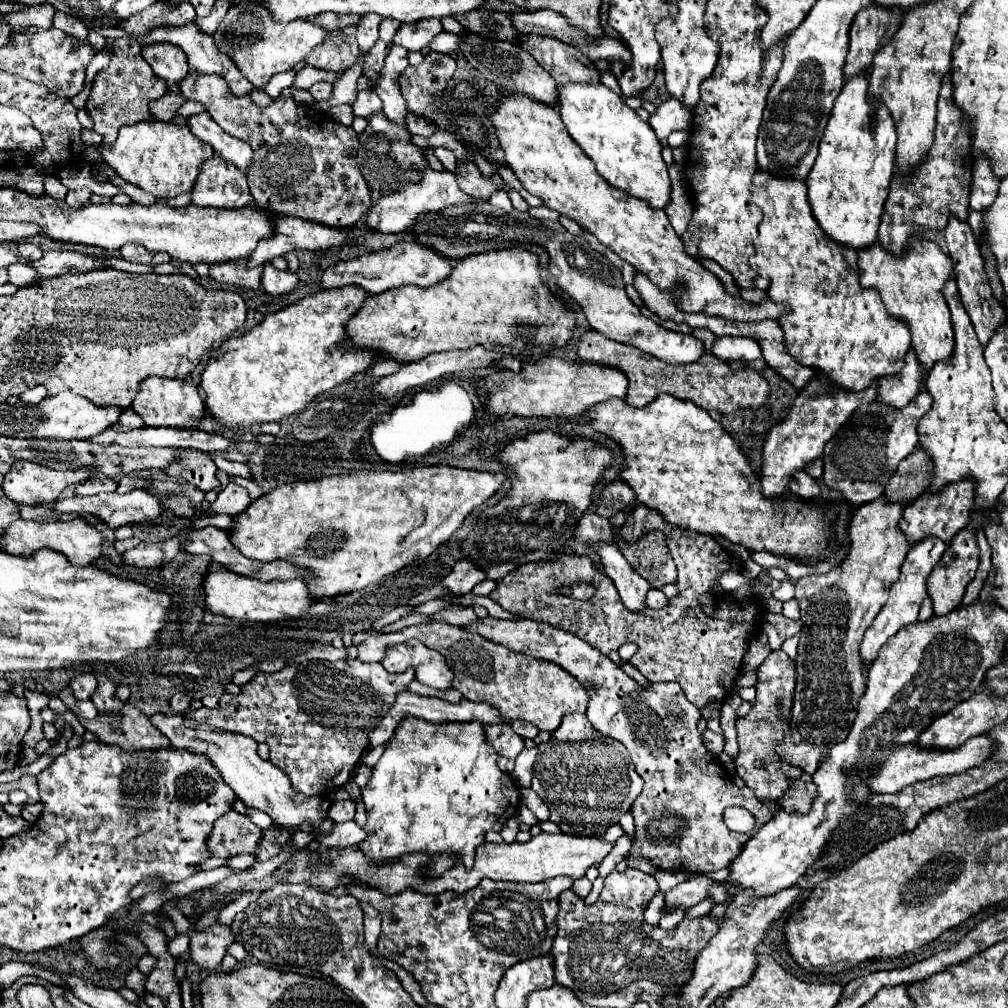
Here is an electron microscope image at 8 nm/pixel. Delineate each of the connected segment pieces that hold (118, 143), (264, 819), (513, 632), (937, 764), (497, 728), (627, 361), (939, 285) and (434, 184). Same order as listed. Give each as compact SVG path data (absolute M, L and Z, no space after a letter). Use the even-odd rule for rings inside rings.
M140 121L136 125L126 125L118 131L118 139L108 145L84 145L86 161L104 161L122 179L152 193L158 199L170 199L180 193L188 193L198 177L198 167L202 161L210 159L214 149L200 141L188 125L174 125L164 121Z
M248 809L248 815L250 815L250 821L254 825L258 825L260 829L268 829L270 827L270 817L266 813L260 813L256 809Z
M486 617L466 625L464 629L478 633L480 637L488 637L488 641L504 645L514 653L552 661L588 687L590 705L586 715L592 727L604 737L620 741L628 749L636 773L644 779L644 789L630 809L636 821L636 841L630 851L634 857L646 857L652 865L666 871L718 871L732 863L744 847L744 841L750 837L748 833L740 835L726 827L722 819L726 807L738 805L748 809L756 819L754 829L760 829L760 825L772 819L772 811L752 793L752 789L734 785L724 773L718 757L706 751L696 727L700 721L700 709L686 701L680 685L652 683L650 689L642 689L606 655L592 649L580 637L548 623ZM654 817L686 817L686 829L682 829L676 839L650 841L648 823Z
M988 733L980 737L972 737L972 741L966 741L960 745L960 749L954 749L952 753L940 753L936 749L920 749L916 741L912 745L904 745L904 749L896 749L892 757L884 765L880 765L880 773L876 777L868 777L868 785L872 785L872 793L900 793L900 789L926 781L936 775L956 775L966 769L972 769L976 765L984 763L984 757L988 757L988 749L992 749L992 741L988 741Z
M506 723L488 725L486 737L496 747L496 751L508 759L516 759L520 755L520 751L524 749L524 739L518 733L514 733L514 729Z
M586 331L580 335L578 361L608 365L608 367L616 367L624 371L624 375L628 377L626 399L630 407L644 407L652 403L660 393L670 393L676 399L694 401L698 407L704 407L706 411L734 413L738 409L748 409L748 407L758 409L768 399L768 393L770 393L768 381L762 377L762 373L748 367L732 371L728 363L712 357L710 353L704 353L696 363L690 363L690 365L668 365L668 363L658 361L652 355L642 353L636 347L610 341L596 331Z
M916 241L900 259L884 251L878 243L858 253L858 273L862 287L878 289L888 313L896 319L904 319L912 333L912 351L920 361L924 373L932 369L938 361L948 361L954 351L954 331L950 309L942 295L946 281L954 277L952 259L944 255L932 241Z
M426 169L426 171L422 171L422 179L418 183L404 183L402 187L392 191L390 195L380 197L374 203L374 207L368 211L366 227L374 233L402 233L408 229L408 225L412 225L416 221L416 217L420 213L438 211L448 205L466 205L466 203L476 203L476 199L468 197L466 193L462 193L458 189L454 173Z

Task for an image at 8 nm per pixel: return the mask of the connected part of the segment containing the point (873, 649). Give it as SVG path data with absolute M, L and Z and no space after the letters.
M928 537L928 539L920 541L920 543L916 543L914 547L910 547L910 551L908 551L908 555L906 555L906 559L902 563L900 579L890 587L888 603L878 613L878 617L874 619L870 629L864 633L864 641L860 645L860 655L862 655L864 665L870 665L876 659L880 647L890 637L894 637L898 633L898 629L902 629L902 627L906 627L906 625L910 625L910 623L914 623L918 619L918 609L920 609L920 605L922 605L922 601L926 597L926 579L932 573L934 565L940 561L944 551L946 551L946 543L942 543L936 537Z

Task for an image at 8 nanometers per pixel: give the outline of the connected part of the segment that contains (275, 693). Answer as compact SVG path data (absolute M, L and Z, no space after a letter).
M358 659L354 661L308 661L308 663L300 663L300 665L286 665L284 669L276 671L276 673L258 673L252 681L248 681L246 685L240 687L240 693L238 695L228 695L224 693L220 697L220 703L216 709L208 709L208 707L200 707L196 711L188 711L184 715L184 723L192 729L196 725L208 725L208 727L214 727L214 729L220 729L220 731L228 731L228 733L240 733L240 735L246 735L246 737L252 737L256 743L266 743L270 747L270 761L280 767L292 781L292 787L304 795L326 795L330 791L336 791L338 787L342 787L350 777L352 777L352 769L354 765L360 761L360 757L368 751L368 733L372 729L376 729L376 725L380 723L380 719L388 713L388 709L392 707L394 699L396 699L396 693L404 691L406 685L414 679L414 671L412 669L406 669L404 673L400 675L392 675L388 673L382 663L362 663Z

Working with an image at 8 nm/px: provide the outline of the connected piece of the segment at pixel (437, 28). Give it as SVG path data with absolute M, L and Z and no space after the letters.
M424 19L424 21L414 21L412 25L402 23L398 33L394 35L394 43L406 47L408 51L420 51L426 47L438 33L442 31L440 19Z

